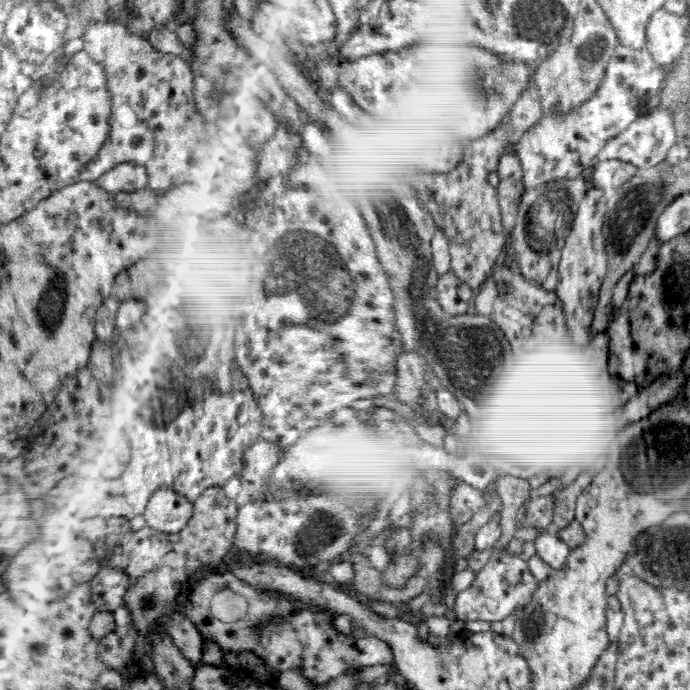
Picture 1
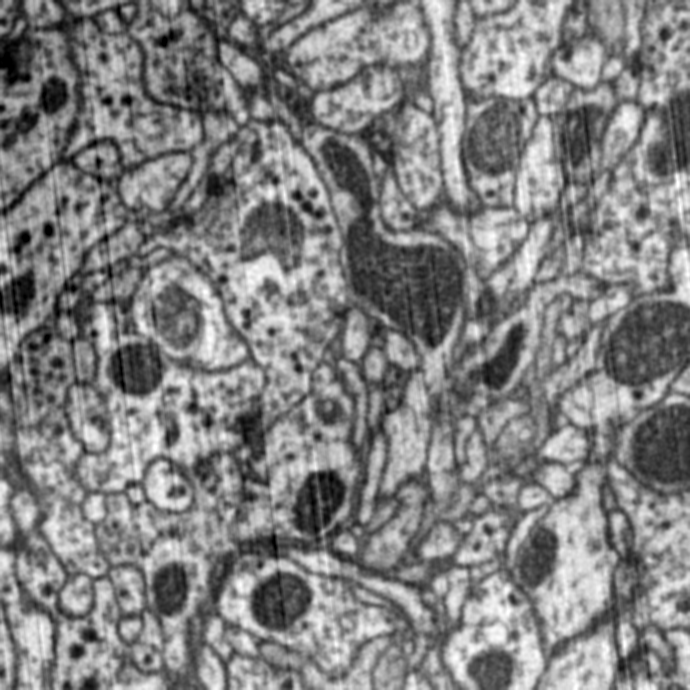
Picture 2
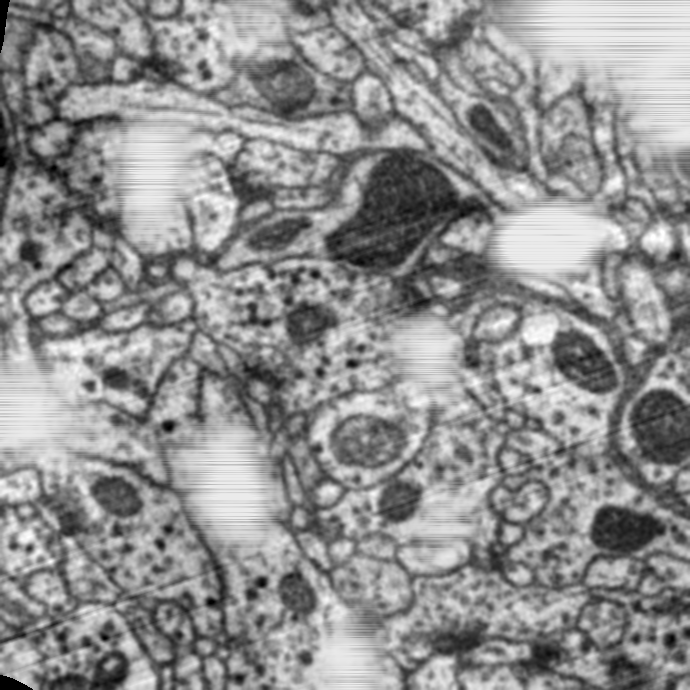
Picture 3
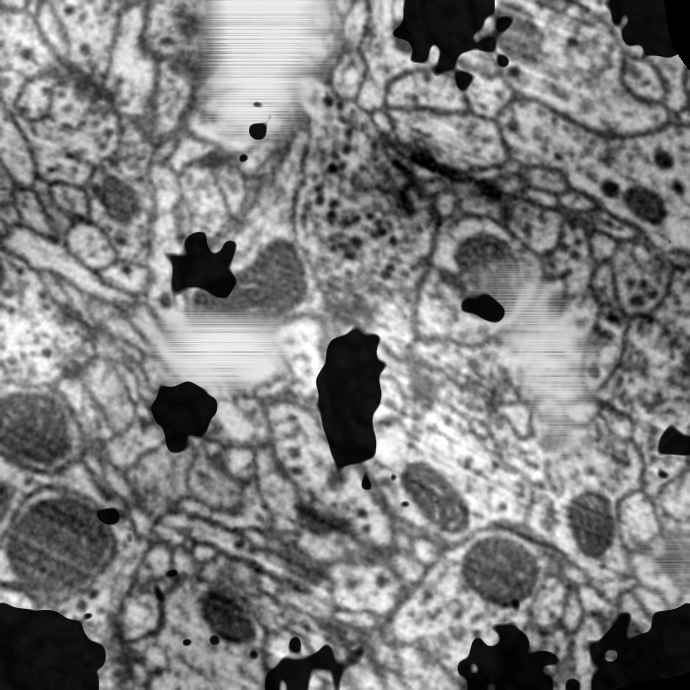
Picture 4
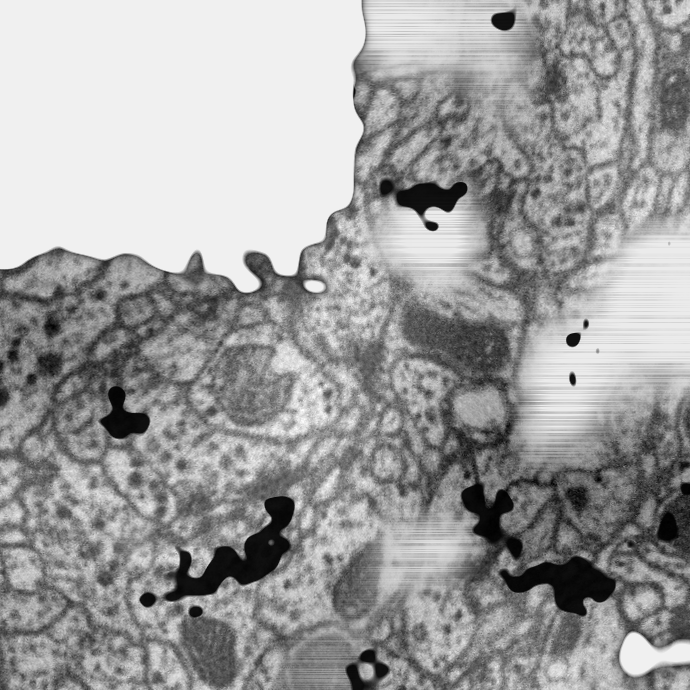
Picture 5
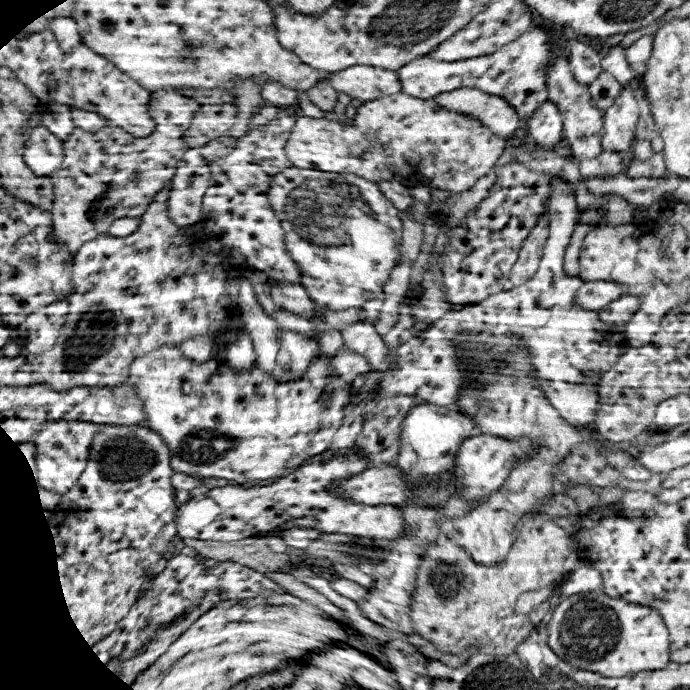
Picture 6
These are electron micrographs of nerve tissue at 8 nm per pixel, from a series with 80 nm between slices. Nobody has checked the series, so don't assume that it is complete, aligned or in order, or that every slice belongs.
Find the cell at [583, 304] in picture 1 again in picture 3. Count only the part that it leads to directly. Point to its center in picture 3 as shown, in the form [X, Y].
[327, 49]

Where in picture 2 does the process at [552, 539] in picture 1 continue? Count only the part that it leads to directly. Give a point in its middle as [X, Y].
[561, 482]

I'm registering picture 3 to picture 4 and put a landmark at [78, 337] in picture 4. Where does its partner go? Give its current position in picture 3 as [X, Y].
[431, 30]

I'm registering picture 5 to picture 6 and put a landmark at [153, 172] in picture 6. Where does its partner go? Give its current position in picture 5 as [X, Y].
[102, 497]

